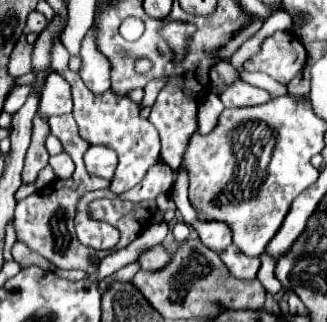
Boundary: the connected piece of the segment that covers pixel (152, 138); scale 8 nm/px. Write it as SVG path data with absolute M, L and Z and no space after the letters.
M55 40L53 52L51 52L51 68L61 74L69 84L71 84L71 92L73 92L73 118L79 126L79 136L89 142L89 144L103 144L107 148L113 148L119 156L119 166L115 170L115 176L111 178L111 192L115 194L123 194L127 190L131 190L133 186L137 186L141 182L141 178L145 178L147 170L157 164L159 160L159 134L155 130L155 126L139 116L139 104L135 104L133 100L129 100L127 96L121 98L117 94L113 94L111 90L107 90L105 94L95 96L79 78L77 72L69 70L69 52L65 50L65 46Z

